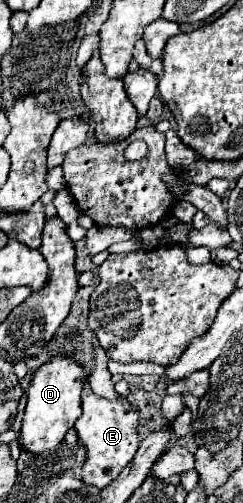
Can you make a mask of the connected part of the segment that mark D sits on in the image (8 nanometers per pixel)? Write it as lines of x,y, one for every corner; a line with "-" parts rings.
58,355
46,361
32,377
28,389
28,403
24,409
24,419
20,427
20,445
24,451
38,455
42,451
54,449
68,429
74,427
76,419
80,417
80,395
84,389
82,369
72,359

